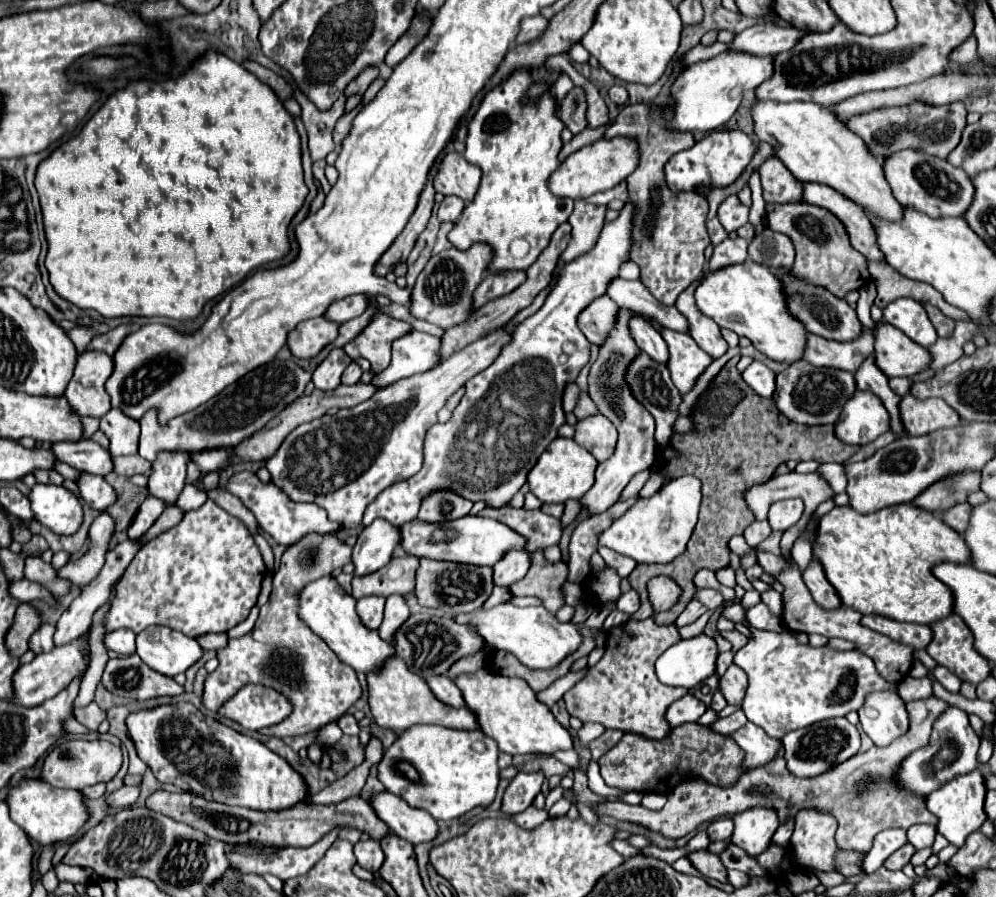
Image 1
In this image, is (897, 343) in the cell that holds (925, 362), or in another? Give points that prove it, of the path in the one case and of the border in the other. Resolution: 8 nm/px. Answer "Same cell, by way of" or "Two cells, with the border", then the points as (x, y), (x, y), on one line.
Same cell, by way of (900, 357)

